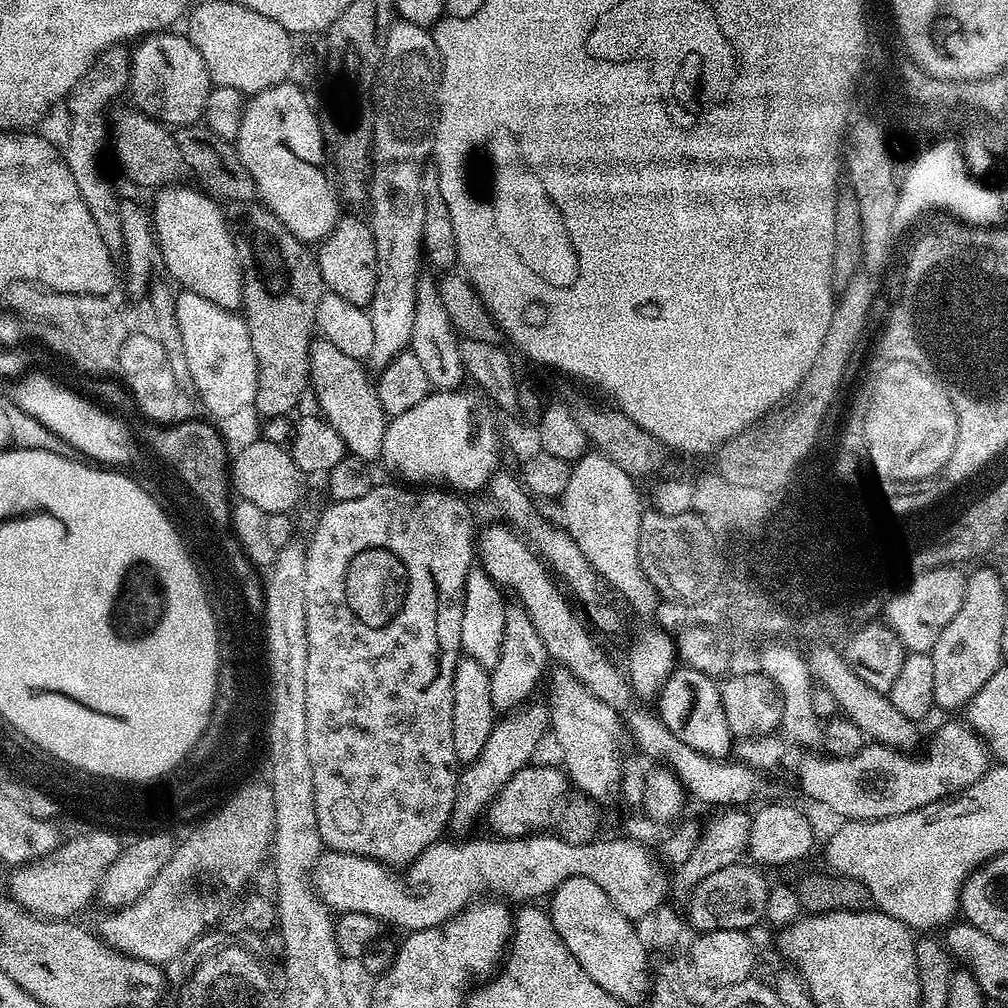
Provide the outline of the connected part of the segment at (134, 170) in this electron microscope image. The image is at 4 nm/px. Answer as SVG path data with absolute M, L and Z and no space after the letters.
M135 107L120 108L110 116L110 144L116 147L116 160L120 168L136 184L159 190L171 185L184 168L184 159L176 145L176 137L169 125L145 116Z

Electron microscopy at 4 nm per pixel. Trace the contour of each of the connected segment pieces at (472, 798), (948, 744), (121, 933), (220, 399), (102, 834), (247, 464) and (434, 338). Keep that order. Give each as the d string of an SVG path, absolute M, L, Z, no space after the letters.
M525 702L512 709L511 712L501 715L497 719L496 724L490 730L490 738L486 738L486 746L482 746L482 754L478 754L478 758L467 761L468 768L459 773L456 778L456 793L454 794L454 806L452 807L452 816L448 819L448 828L451 831L464 832L460 834L468 834L472 827L476 824L476 819L483 817L489 804L496 799L496 796L506 786L506 782L510 782L510 778L514 774L518 774L518 770L528 767L533 763L536 747L540 744L540 739L550 732L550 721L548 719L547 703L532 704L533 702Z
M956 720L942 725L933 734L921 756L912 755L916 754L868 742L858 754L838 758L793 746L780 734L737 739L734 744L734 756L739 763L765 774L772 774L775 768L793 772L810 799L825 804L844 820L881 820L910 814L910 810L948 800L966 790L987 774L990 767L990 753L980 733Z
M267 783L244 784L228 801L225 799L207 818L201 819L195 825L196 829L185 838L184 841L175 845L171 860L168 861L158 878L145 890L134 904L128 904L125 908L109 911L108 916L100 920L98 936L109 947L115 948L123 956L135 956L138 960L145 960L150 964L168 966L172 959L183 957L188 947L197 938L209 931L210 926L216 920L220 912L220 904L214 897L199 896L196 892L188 892L188 883L192 876L205 876L213 880L220 888L229 888L236 892L256 871L260 863L265 863L272 846L272 837L276 830L274 818L274 798L272 789Z
M181 291L176 298L176 317L178 330L182 330L182 346L186 350L186 366L190 370L192 388L200 395L204 408L212 416L220 420L228 420L239 412L253 407L256 401L256 387L258 386L258 366L254 358L254 348L250 342L250 330L243 315L227 308L214 306L214 302L206 302L193 292Z
M96 830L100 832L88 832L85 836L76 836L73 840L65 839L60 847L54 849L48 856L40 860L33 860L31 864L21 864L16 872L8 880L6 885L11 899L18 901L23 908L33 912L46 920L66 920L75 917L75 912L80 912L97 895L100 879L110 870L110 866L120 856L122 843L112 830Z
M257 438L248 444L231 461L230 484L235 495L246 502L254 502L269 516L291 513L292 507L300 500L300 480L302 473L294 466L291 451L283 444L275 444L263 438Z
M421 278L416 281L414 302L414 327L410 329L410 350L422 365L429 385L436 390L456 390L465 383L466 373L462 366L462 354L458 333L450 322L450 314L440 297L439 283L434 279Z

